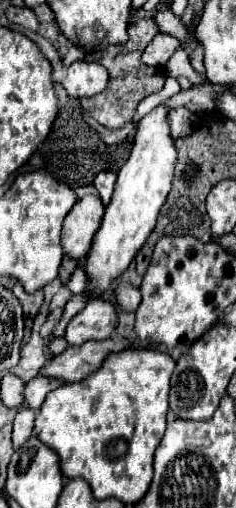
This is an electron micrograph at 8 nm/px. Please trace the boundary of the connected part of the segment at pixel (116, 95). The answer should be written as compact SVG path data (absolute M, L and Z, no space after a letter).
M135 20L129 26L129 42L125 46L107 46L105 50L87 52L87 56L85 56L87 62L99 62L109 70L107 88L103 92L99 92L99 96L81 100L83 110L89 112L99 124L103 124L107 128L121 128L123 124L131 122L135 116L137 104L143 98L147 98L149 94L159 92L167 78L165 69L141 64L141 54L143 54L145 46L151 42L151 38L155 36L155 26L151 26L151 22L147 24L147 28L139 28L141 24L145 24L145 20Z

